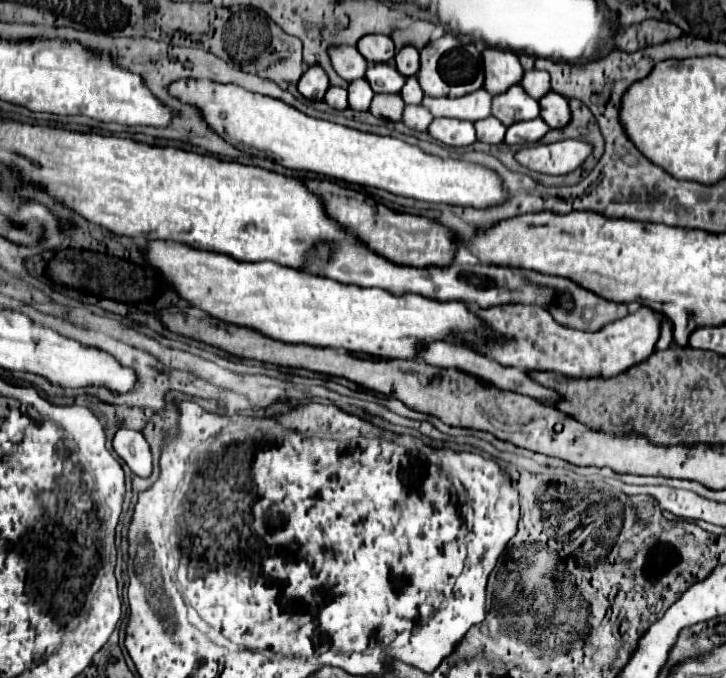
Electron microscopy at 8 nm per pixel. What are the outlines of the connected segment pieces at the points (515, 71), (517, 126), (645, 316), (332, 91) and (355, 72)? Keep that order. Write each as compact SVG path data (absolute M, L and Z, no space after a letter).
M486 47L482 51L482 59L484 59L484 85L482 87L490 95L504 93L508 87L516 85L524 75L524 69L518 57L510 51Z
M540 117L530 119L530 121L520 121L520 123L514 123L514 125L508 127L504 141L506 141L508 145L516 145L518 141L520 141L520 143L538 143L540 137L542 137L548 129L550 129L550 127L548 127Z
M506 303L490 309L472 309L472 313L494 333L492 339L482 337L476 331L456 333L454 339L462 341L476 353L498 361L500 365L516 367L522 371L552 371L564 377L584 379L584 377L614 377L632 365L642 363L654 351L654 345L660 335L660 321L664 315L640 307L636 313L626 315L596 333L576 331L558 325L552 315L538 305Z
M330 87L324 95L324 101L332 107L332 109L346 109L348 107L348 93L346 89L340 87Z
M332 45L332 47L328 49L328 55L330 55L330 61L332 61L334 71L336 71L342 79L354 81L354 79L364 77L368 63L366 63L366 59L358 53L356 47Z

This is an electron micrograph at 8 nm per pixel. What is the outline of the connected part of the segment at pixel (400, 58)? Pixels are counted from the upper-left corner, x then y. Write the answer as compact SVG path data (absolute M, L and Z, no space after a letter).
M402 47L396 57L396 69L400 75L404 77L412 77L418 73L418 67L420 67L420 57L418 57L418 51L414 47Z

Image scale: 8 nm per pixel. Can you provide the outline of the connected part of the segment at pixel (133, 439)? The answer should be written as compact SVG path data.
M118 429L112 439L112 449L138 477L148 477L152 473L152 455L146 439L140 431Z

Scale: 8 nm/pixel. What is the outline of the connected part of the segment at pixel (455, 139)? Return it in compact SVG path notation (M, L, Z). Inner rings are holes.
M434 119L428 125L428 133L432 139L450 147L466 147L476 141L474 125L460 119Z

